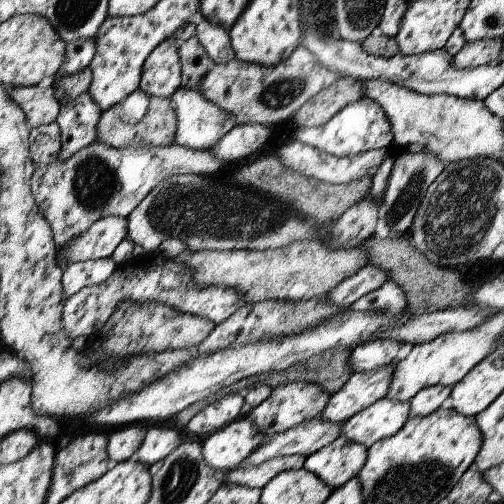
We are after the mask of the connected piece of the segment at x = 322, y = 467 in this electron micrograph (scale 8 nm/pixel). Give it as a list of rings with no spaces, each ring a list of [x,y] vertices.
[[[342,434],[332,444],[307,456],[303,467],[336,489],[358,476],[366,458],[368,448],[364,444],[348,440]]]

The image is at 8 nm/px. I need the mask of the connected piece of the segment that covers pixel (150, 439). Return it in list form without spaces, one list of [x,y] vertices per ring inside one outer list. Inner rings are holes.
[[[157,424],[146,431],[142,446],[135,452],[134,459],[148,467],[152,466],[174,452],[182,444],[180,439],[182,436],[178,431]]]

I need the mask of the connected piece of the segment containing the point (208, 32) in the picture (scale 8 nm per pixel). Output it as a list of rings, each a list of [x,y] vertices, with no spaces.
[[[204,18],[197,20],[197,38],[215,64],[226,64],[235,58],[229,37],[229,30],[212,24]]]

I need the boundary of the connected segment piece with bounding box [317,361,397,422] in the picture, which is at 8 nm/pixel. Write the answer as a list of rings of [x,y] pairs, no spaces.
[[[397,361],[378,370],[353,373],[348,382],[331,395],[326,408],[317,418],[330,422],[347,421],[377,400],[386,397],[396,365]]]

